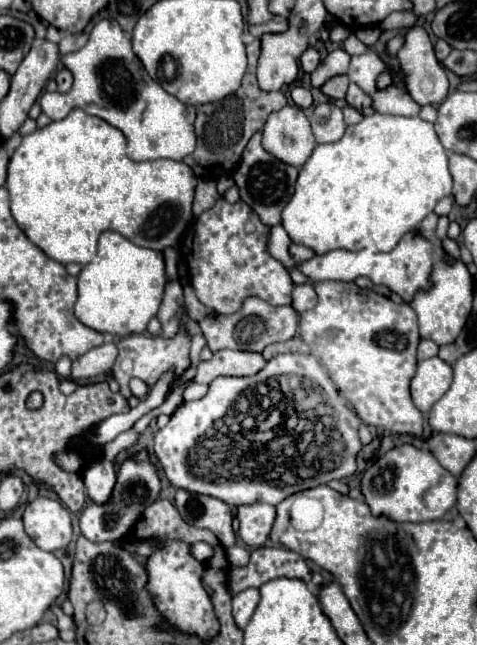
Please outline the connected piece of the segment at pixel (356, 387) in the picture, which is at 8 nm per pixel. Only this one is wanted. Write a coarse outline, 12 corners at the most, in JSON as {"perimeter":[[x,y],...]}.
{"perimeter":[[318,281],[310,347],[358,417],[414,435],[416,313]]}

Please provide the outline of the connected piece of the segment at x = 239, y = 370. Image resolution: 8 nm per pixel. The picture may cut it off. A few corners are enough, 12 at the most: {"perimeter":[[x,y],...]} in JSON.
{"perimeter":[[222,349],[200,361],[194,381],[218,375],[248,377],[264,365],[262,353]]}

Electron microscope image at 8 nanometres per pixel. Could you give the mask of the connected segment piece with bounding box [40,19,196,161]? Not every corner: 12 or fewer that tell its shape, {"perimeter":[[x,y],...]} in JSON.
{"perimeter":[[118,21],[62,55],[74,107],[118,127],[134,161],[194,151],[194,107],[148,77]]}

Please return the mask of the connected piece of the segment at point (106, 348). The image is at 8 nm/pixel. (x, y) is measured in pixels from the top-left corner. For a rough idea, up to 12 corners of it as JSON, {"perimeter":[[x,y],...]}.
{"perimeter":[[112,341],[72,363],[72,379],[108,373],[118,349]]}

